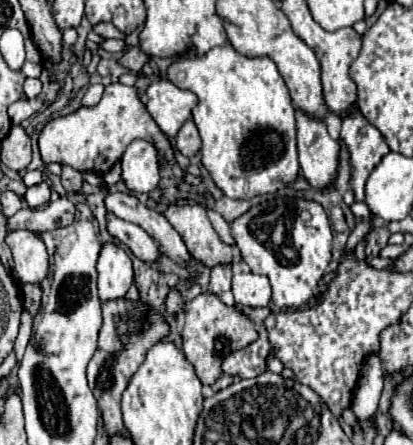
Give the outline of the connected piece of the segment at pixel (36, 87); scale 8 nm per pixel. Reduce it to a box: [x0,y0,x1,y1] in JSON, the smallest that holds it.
[24,78,42,98]

